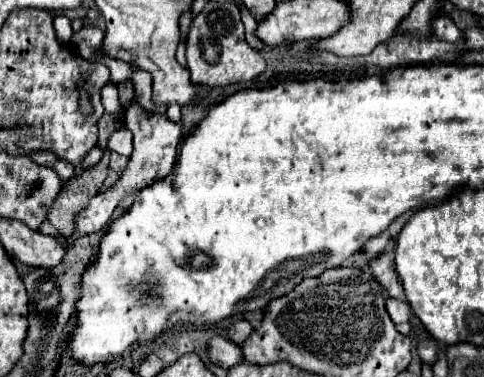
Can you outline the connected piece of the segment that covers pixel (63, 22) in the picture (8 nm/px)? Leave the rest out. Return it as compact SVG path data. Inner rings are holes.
M65 16L54 18L54 29L58 40L64 42L64 46L69 45L69 29L72 29L71 21Z

